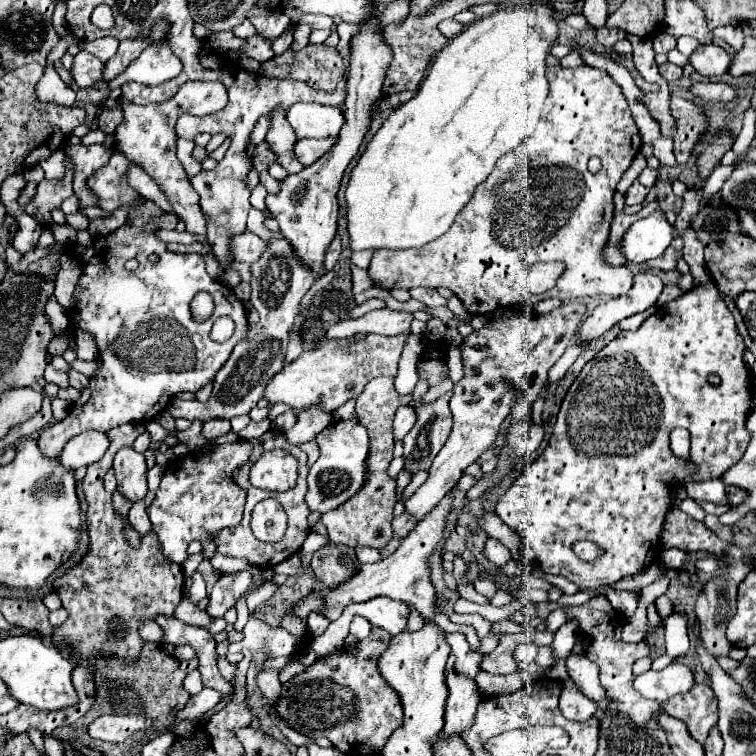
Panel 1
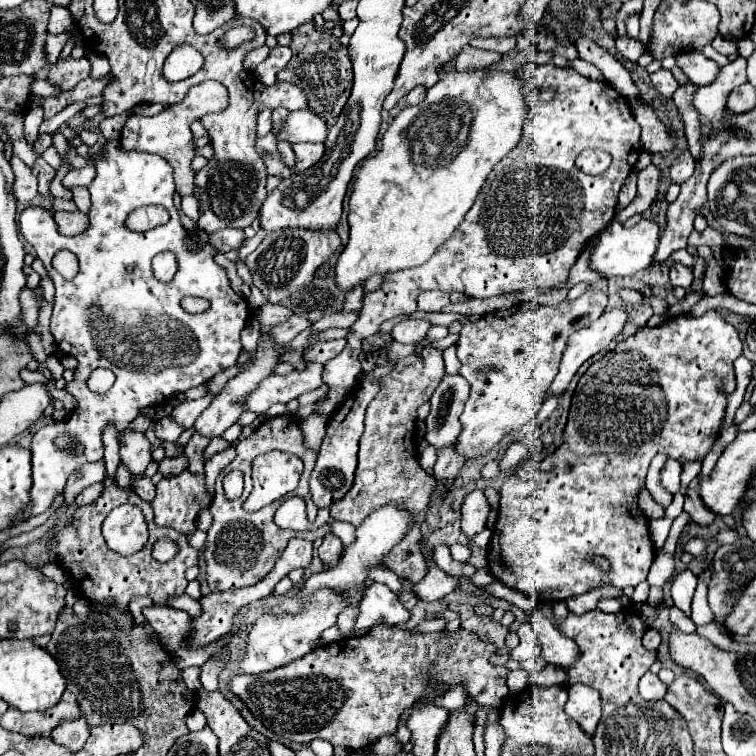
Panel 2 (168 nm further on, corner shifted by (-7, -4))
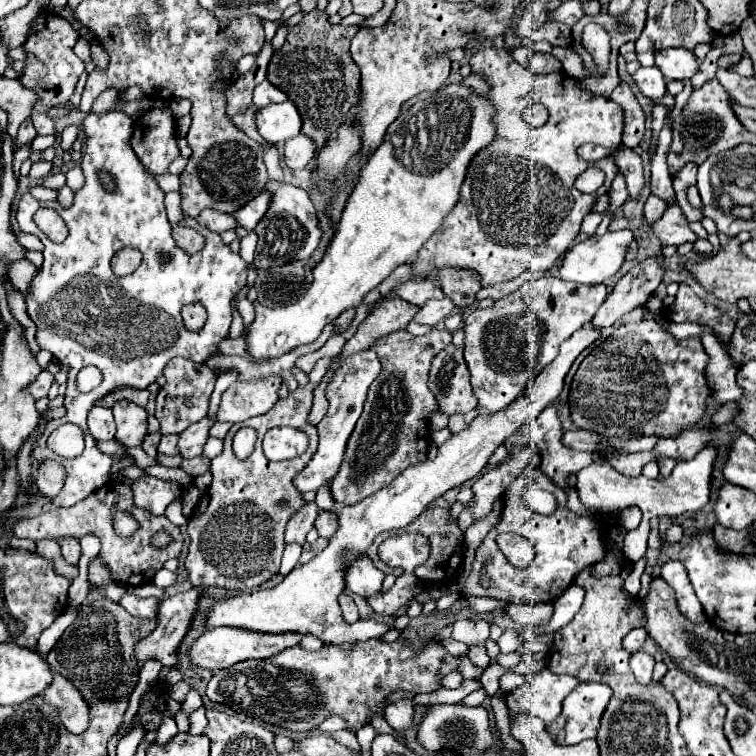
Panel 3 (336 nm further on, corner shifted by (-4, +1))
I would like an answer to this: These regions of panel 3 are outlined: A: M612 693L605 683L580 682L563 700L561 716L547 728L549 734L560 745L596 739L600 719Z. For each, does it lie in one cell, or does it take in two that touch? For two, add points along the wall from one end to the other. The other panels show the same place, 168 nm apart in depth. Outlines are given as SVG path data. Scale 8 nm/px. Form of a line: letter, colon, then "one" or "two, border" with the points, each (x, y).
A: one

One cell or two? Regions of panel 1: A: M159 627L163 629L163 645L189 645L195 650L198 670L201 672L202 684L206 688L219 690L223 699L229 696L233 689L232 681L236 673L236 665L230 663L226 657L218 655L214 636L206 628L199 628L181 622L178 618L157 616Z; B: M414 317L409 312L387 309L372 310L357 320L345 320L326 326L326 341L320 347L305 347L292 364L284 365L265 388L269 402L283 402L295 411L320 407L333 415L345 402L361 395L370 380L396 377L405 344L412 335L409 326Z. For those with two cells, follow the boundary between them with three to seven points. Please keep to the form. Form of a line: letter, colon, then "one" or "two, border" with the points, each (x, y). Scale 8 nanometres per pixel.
A: two, border (218, 655), (216, 658), (217, 669), (230, 682)
B: two, border (409, 331), (406, 330), (394, 335), (359, 332), (349, 336), (338, 336), (326, 340)

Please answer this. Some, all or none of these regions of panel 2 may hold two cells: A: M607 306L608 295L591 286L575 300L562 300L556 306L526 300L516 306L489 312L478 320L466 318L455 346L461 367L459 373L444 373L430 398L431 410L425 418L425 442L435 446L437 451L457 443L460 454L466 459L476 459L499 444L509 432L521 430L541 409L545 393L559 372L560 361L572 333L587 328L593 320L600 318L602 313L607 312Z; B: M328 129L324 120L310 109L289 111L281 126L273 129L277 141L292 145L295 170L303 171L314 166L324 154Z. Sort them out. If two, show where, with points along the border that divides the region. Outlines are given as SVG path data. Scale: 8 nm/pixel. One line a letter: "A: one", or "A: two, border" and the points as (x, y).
A: two, border (458, 373), (469, 384), (470, 390), (459, 415), (461, 432), (457, 436), (457, 442)
B: two, border (323, 143), (302, 141), (291, 144)

